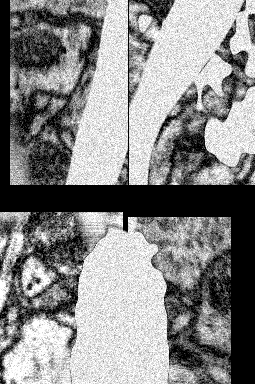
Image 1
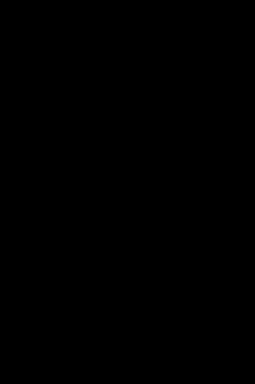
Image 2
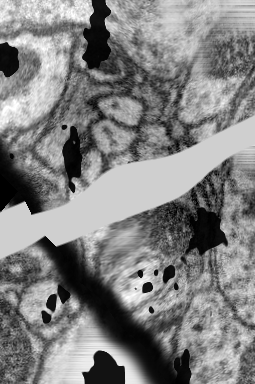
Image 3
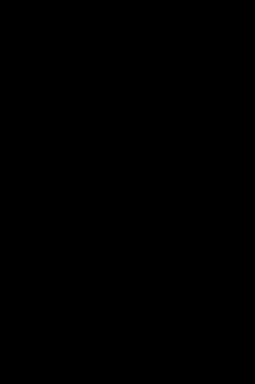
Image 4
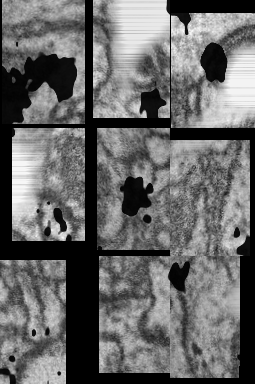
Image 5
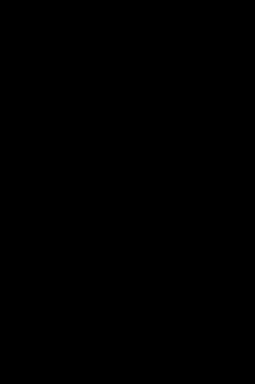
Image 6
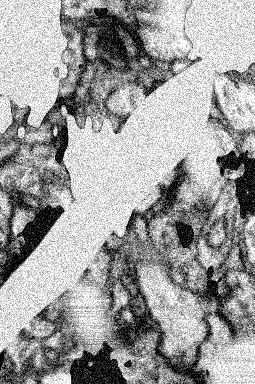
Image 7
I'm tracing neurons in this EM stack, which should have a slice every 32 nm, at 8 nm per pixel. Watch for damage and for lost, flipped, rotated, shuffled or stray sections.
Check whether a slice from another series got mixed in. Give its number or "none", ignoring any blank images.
none

